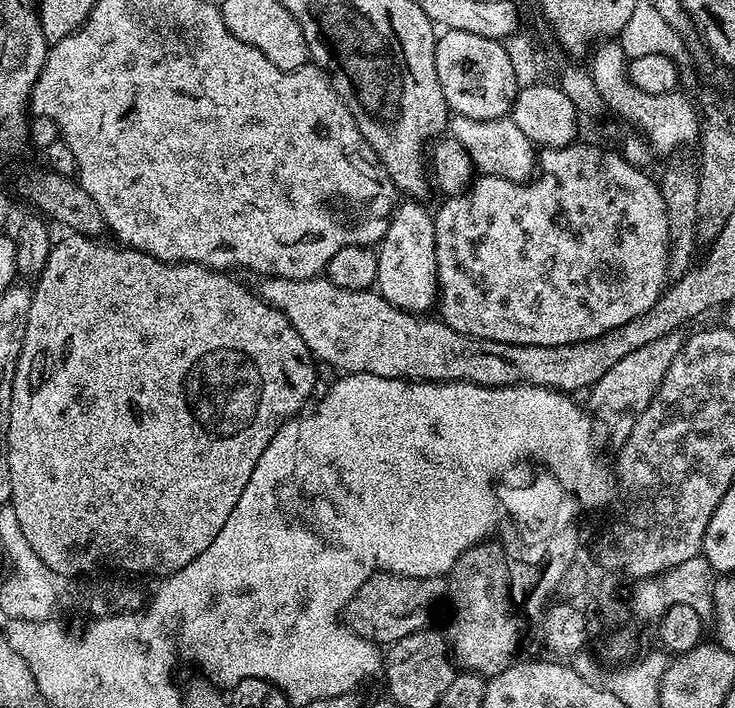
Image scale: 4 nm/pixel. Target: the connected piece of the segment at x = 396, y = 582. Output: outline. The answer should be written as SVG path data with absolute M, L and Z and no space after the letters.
M373 571L362 582L362 586L356 592L354 598L344 607L342 616L349 628L357 632L362 638L366 638L377 646L391 646L407 635L427 629L433 622L432 615L436 612L440 600L446 596L446 580L442 576L431 576L430 578L414 578L413 576L399 576L393 572Z

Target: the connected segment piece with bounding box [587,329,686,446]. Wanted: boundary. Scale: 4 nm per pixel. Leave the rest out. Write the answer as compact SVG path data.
M676 329L670 334L663 335L662 338L655 339L654 342L647 343L641 349L626 354L625 358L616 362L589 389L587 393L589 411L596 415L598 420L599 418L604 420L615 445L624 444L626 438L630 436L634 422L641 416L642 410L653 400L662 378L665 377L666 370L681 352L685 339L685 333L681 329Z

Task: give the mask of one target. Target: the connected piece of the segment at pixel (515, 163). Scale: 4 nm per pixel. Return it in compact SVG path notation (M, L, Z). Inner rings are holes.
M453 115L450 120L450 136L470 154L473 169L486 176L497 176L523 184L532 179L538 164L538 148L514 126L508 116L497 120L475 120L465 116Z

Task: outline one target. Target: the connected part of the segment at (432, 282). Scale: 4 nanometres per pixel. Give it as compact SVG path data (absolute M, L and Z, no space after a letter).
M404 200L393 209L387 232L381 240L377 256L378 274L374 285L386 302L404 312L428 314L438 300L440 283L436 277L437 250L434 246L435 217L416 200Z

